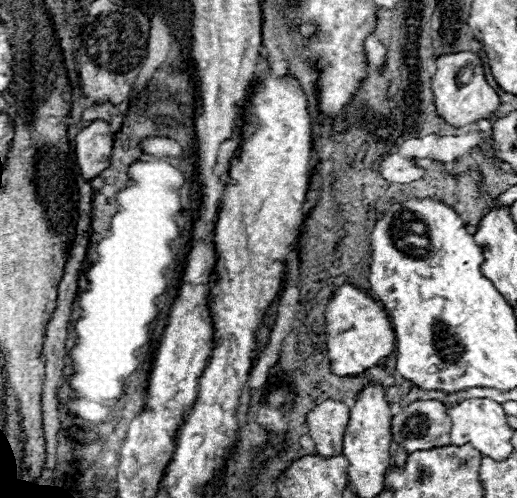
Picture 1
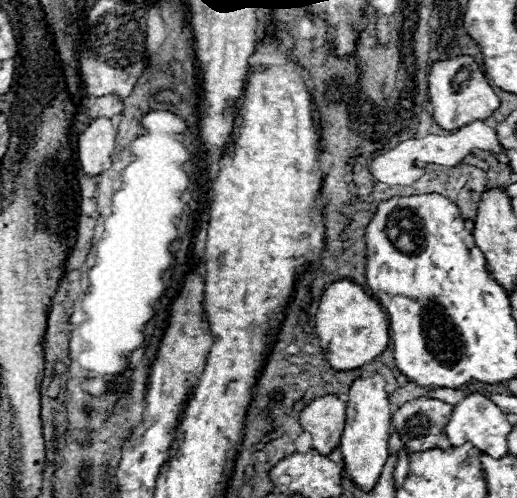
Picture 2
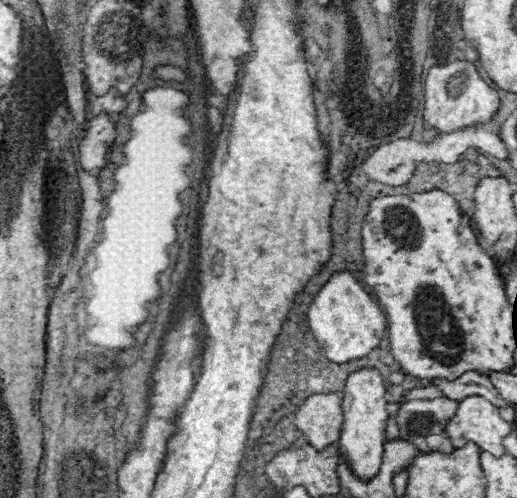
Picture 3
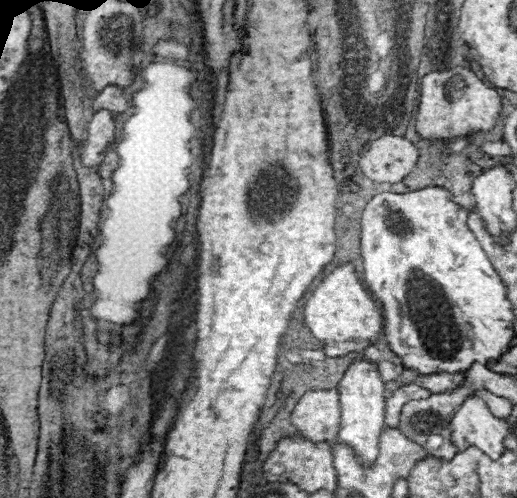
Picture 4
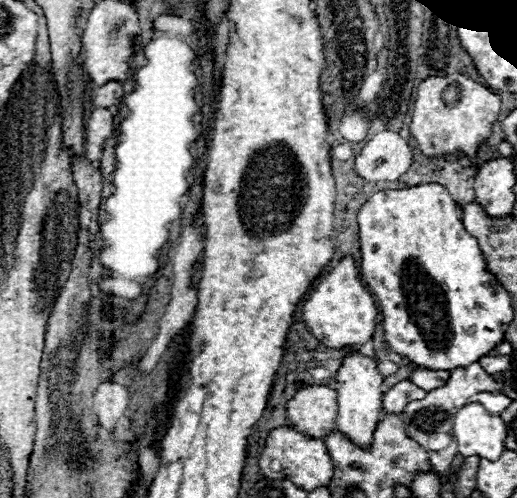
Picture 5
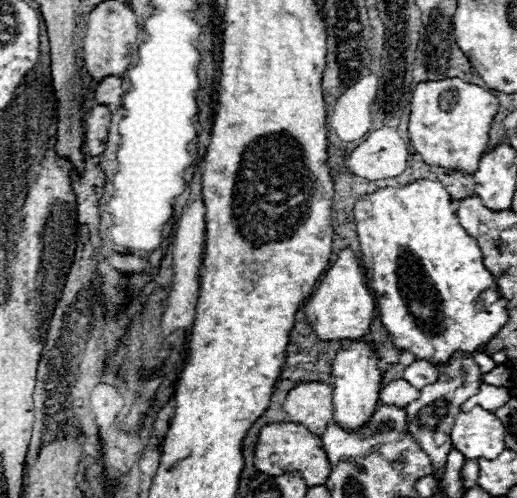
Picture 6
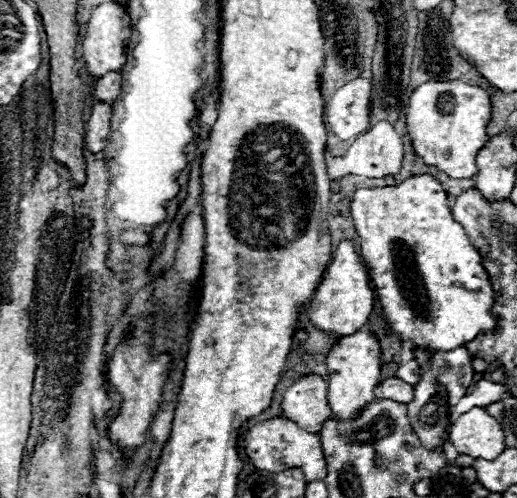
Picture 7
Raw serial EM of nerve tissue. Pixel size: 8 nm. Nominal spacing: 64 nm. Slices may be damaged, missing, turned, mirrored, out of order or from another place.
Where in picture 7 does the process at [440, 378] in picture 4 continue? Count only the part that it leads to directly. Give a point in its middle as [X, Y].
[410, 372]

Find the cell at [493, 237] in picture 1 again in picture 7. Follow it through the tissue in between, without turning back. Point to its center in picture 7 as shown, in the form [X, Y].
[497, 162]

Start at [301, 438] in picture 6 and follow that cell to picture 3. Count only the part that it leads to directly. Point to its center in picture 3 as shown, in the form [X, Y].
[301, 466]

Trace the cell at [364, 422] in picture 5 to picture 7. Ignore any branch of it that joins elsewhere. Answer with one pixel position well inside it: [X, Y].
[354, 364]

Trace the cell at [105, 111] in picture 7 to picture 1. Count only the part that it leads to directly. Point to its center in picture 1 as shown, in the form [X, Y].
[94, 150]

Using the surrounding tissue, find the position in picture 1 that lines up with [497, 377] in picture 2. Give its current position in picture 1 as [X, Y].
[497, 377]

